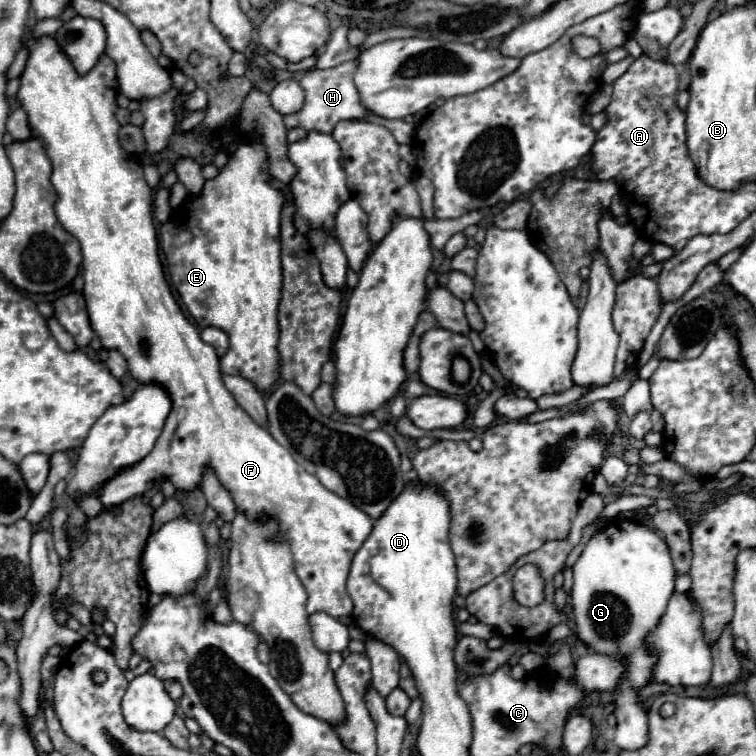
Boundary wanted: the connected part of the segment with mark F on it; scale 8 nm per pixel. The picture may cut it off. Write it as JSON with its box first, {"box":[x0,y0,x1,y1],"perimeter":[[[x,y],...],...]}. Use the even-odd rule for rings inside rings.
{"box":[17,36,373,618],"perimeter":[[[27,36],[23,46],[29,50],[29,58],[23,74],[19,76],[21,84],[17,98],[21,102],[21,108],[29,116],[31,136],[47,146],[45,152],[53,164],[51,182],[59,194],[59,200],[55,204],[57,218],[63,228],[81,244],[81,274],[85,280],[83,296],[91,328],[105,348],[119,350],[123,354],[129,364],[131,376],[139,384],[163,384],[163,388],[171,392],[173,402],[163,434],[157,438],[155,448],[137,466],[127,468],[119,472],[113,480],[109,480],[99,490],[97,498],[105,506],[119,506],[123,504],[123,500],[131,500],[131,496],[141,496],[151,488],[153,482],[171,478],[171,460],[173,486],[177,490],[199,488],[203,472],[211,468],[215,476],[219,476],[223,488],[231,492],[231,498],[235,500],[239,512],[243,512],[249,520],[277,520],[275,540],[285,540],[293,552],[295,572],[309,596],[307,612],[327,612],[333,618],[349,616],[353,612],[353,602],[345,590],[345,582],[355,552],[371,534],[373,520],[365,512],[355,508],[349,500],[343,500],[335,492],[323,488],[317,476],[311,476],[305,468],[301,468],[293,460],[291,452],[287,452],[287,448],[283,448],[265,428],[255,424],[251,416],[247,416],[247,412],[239,408],[239,404],[235,404],[235,398],[231,396],[231,392],[227,392],[223,384],[223,372],[215,348],[201,340],[199,330],[185,318],[179,304],[175,302],[159,258],[157,230],[153,224],[153,192],[143,178],[143,168],[139,160],[135,162],[135,158],[127,154],[119,144],[121,126],[115,118],[119,84],[115,80],[115,62],[103,54],[85,76],[79,76],[71,60],[65,56],[59,44],[55,44],[53,36]],[[175,428],[179,430],[177,448],[173,448],[171,456],[171,438],[175,434]]]}

